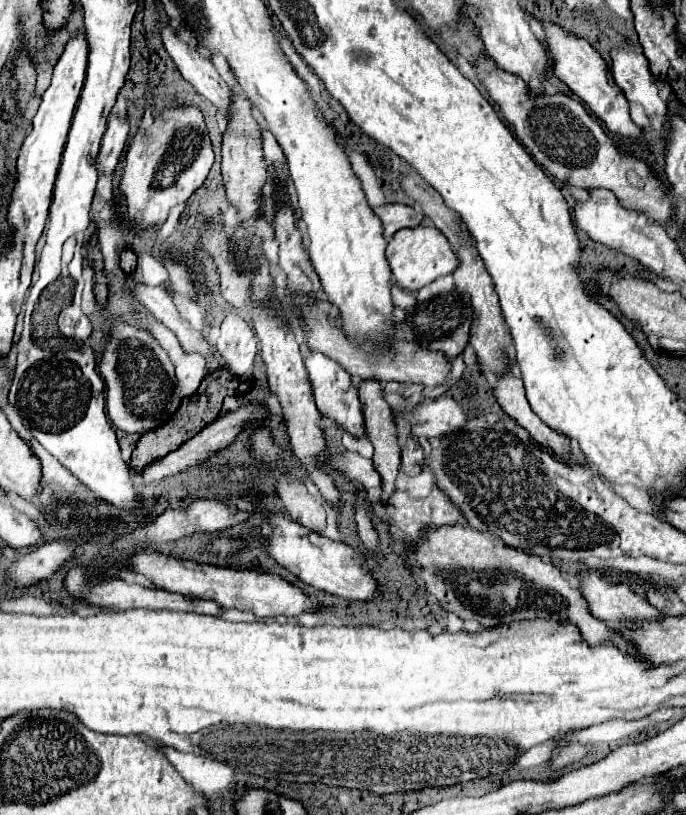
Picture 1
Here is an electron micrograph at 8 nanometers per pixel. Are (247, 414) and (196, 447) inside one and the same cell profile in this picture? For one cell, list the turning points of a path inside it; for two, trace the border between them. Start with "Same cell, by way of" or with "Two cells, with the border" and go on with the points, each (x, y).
Same cell, by way of (205, 436)

